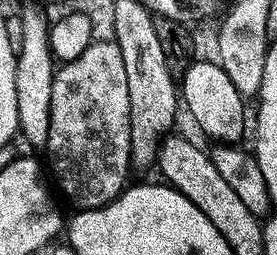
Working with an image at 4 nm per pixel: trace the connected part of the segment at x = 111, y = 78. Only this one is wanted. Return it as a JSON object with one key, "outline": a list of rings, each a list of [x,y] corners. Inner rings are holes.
{"outline":[[[116,41],[94,42],[78,60],[63,63],[54,80],[54,100],[50,116],[50,140],[46,151],[52,157],[52,170],[60,190],[76,205],[77,211],[100,210],[124,193],[132,164],[132,109],[126,64]]]}

